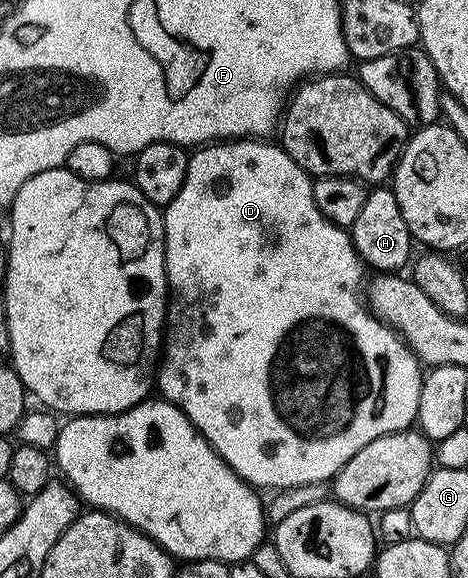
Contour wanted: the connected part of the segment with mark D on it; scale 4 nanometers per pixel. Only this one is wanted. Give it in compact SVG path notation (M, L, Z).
M232 139L232 140L229 140L229 141L221 141L221 142L218 142L218 143L208 143L208 144L206 144L206 145L204 145L204 146L202 146L202 147L199 147L199 148L196 148L196 149L195 149L195 150L194 150L194 152L192 152L192 153L191 153L191 154L190 154L190 156L188 156L188 159L187 159L187 170L186 170L186 171L185 171L185 183L181 183L181 191L177 191L177 195L176 195L176 196L175 196L175 198L174 198L174 199L173 199L173 200L171 200L171 201L170 201L170 202L169 202L169 204L168 204L168 205L166 205L166 207L165 207L165 208L164 208L164 209L163 209L163 210L162 210L162 215L163 215L163 246L164 246L164 247L165 247L165 263L166 263L166 264L167 264L167 292L168 292L168 294L169 294L169 296L168 296L168 298L167 298L167 319L166 319L166 322L165 322L165 336L164 336L164 338L163 338L163 340L162 340L162 342L161 342L161 360L160 360L160 361L159 361L159 362L158 362L158 365L157 365L157 389L160 389L160 391L161 391L161 392L163 392L163 393L160 393L160 394L161 394L161 397L162 397L162 400L164 400L164 401L171 401L171 402L173 402L173 404L175 404L175 406L177 406L177 407L178 407L178 409L180 409L180 410L181 410L181 412L182 412L182 413L183 413L183 414L184 414L184 415L185 415L185 416L187 416L187 418L188 418L188 419L189 419L189 420L190 420L190 421L191 421L191 422L192 422L192 423L193 423L193 427L194 427L194 428L195 428L195 429L196 429L196 431L197 431L197 432L199 432L199 434L200 434L200 435L202 435L202 437L204 437L204 438L205 438L205 440L206 440L206 441L207 441L207 442L209 442L209 444L210 444L210 445L211 445L211 446L212 446L212 447L214 447L214 449L215 449L215 453L216 453L216 454L217 454L217 455L218 455L218 456L219 456L219 457L220 457L220 458L221 458L221 460L223 460L223 461L224 461L224 463L226 463L226 464L227 464L227 465L228 465L228 466L229 466L229 468L230 468L230 469L231 469L231 470L232 470L232 471L233 471L233 472L235 472L235 474L236 474L236 475L237 475L237 476L238 476L238 477L239 477L239 478L240 478L240 479L242 479L242 480L243 480L243 481L246 481L246 482L247 482L247 484L248 484L248 485L250 485L250 486L252 486L252 487L254 487L254 488L255 488L255 489L256 489L256 490L259 490L259 491L264 491L264 490L263 490L263 489L295 489L295 488L297 488L297 487L298 487L298 485L315 485L315 484L317 484L317 483L318 483L318 481L325 481L325 483L327 483L327 482L330 482L330 481L331 481L331 480L332 480L332 478L333 478L333 477L334 477L334 476L335 476L335 474L336 474L336 473L337 473L337 472L338 472L338 470L339 470L339 469L341 469L341 468L343 468L343 467L345 467L345 463L347 463L347 462L349 462L349 459L351 459L351 458L352 458L352 457L353 457L353 455L356 455L356 453L357 453L357 451L359 451L359 450L360 450L360 449L361 449L361 447L365 447L365 445L366 445L366 444L367 444L367 443L372 443L372 441L373 441L373 439L377 439L377 437L378 437L378 436L385 436L385 435L389 435L389 434L390 434L390 433L391 433L391 432L401 432L401 431L403 431L403 430L406 430L406 429L407 429L407 428L408 428L408 426L410 426L410 425L411 425L411 424L412 424L412 422L414 422L414 421L415 421L415 420L416 420L416 418L418 418L418 416L419 416L419 400L420 400L420 399L421 399L421 383L422 383L422 382L423 382L423 374L424 374L424 370L423 370L423 369L422 369L422 368L421 368L421 362L420 362L420 360L419 360L419 358L418 358L418 357L416 357L416 356L415 356L415 354L414 354L414 353L412 353L412 351L411 351L411 349L410 349L410 347L409 347L409 346L407 346L407 345L406 345L406 343L404 343L404 341L403 341L403 339L402 339L402 337L400 337L400 336L399 336L399 334L398 334L398 333L396 333L396 332L395 332L395 330L393 330L393 329L390 329L390 327L389 327L389 326L387 326L387 325L385 325L385 324L383 324L383 322L382 322L382 321L380 321L380 320L379 320L379 318L378 318L378 317L376 317L376 316L374 316L374 315L373 315L373 314L372 314L372 312L371 312L371 310L370 310L370 308L368 308L368 306L367 306L367 305L366 305L366 304L365 304L365 301L364 301L364 298L363 298L363 297L362 297L362 296L361 296L361 286L362 286L362 285L363 285L363 284L364 284L364 281L365 281L365 276L364 276L364 277L363 277L363 273L364 273L364 274L365 274L365 266L364 266L364 264L363 264L363 262L362 262L362 261L360 261L360 260L359 260L359 256L358 256L358 255L357 255L357 251L356 251L356 250L355 250L355 248L354 248L354 247L353 247L353 243L352 243L352 242L351 242L351 235L350 235L350 232L348 232L348 230L347 230L347 229L346 229L346 228L344 228L344 226L342 226L342 225L335 225L335 224L334 224L334 223L333 223L333 222L331 222L331 220L330 220L330 219L329 219L329 218L328 218L328 217L327 217L327 216L325 216L325 215L324 215L324 214L323 214L323 213L322 213L322 211L320 211L320 210L319 210L319 208L318 208L318 207L317 207L317 203L316 203L316 202L315 202L315 200L314 200L314 199L313 199L313 195L312 195L312 194L311 194L311 186L312 186L312 184L313 184L313 181L312 181L312 178L311 178L311 177L310 177L310 176L309 176L309 174L307 174L307 173L306 173L306 172L305 172L305 171L304 171L304 170L303 170L303 168L301 168L301 166L300 166L300 165L298 165L298 163L296 163L296 161L294 161L294 159L293 159L293 158L291 158L291 157L290 157L290 155L289 155L289 154L288 154L288 153L286 153L286 152L285 152L285 150L284 150L284 149L283 149L283 147L282 147L282 144L279 144L279 143L275 143L275 145L270 145L270 144L271 144L271 143L272 143L272 142L271 142L271 141L270 141L270 140L267 140L267 139Z

